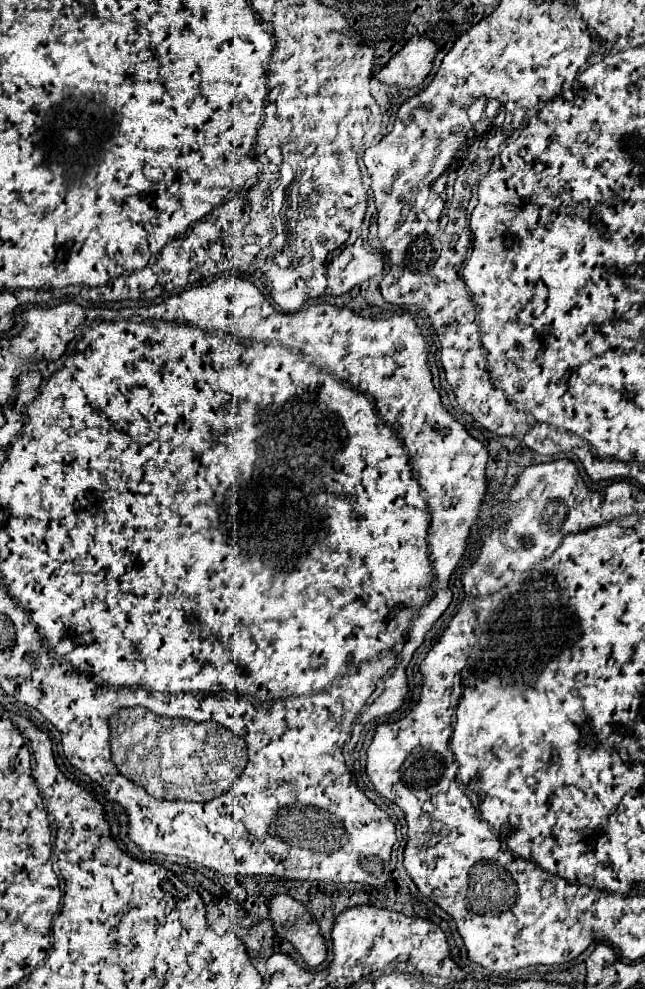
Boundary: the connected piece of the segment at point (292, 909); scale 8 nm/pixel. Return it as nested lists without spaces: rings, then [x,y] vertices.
[[[274,895],[266,905],[276,935],[290,941],[306,965],[318,967],[326,959],[326,945],[308,909],[290,895]]]

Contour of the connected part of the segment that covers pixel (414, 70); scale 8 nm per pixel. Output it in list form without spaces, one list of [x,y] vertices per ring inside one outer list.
[[[414,35],[396,55],[392,55],[392,59],[378,73],[378,79],[402,89],[418,87],[430,73],[436,51],[438,47],[432,39],[424,35]]]

